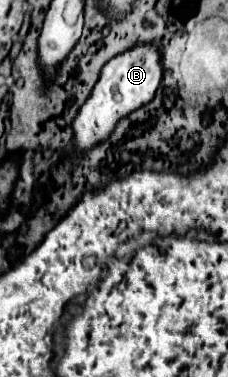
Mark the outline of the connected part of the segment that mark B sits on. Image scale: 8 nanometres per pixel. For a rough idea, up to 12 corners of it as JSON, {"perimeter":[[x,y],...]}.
{"perimeter":[[158,44],[114,56],[74,120],[74,146],[104,142],[162,80]]}

